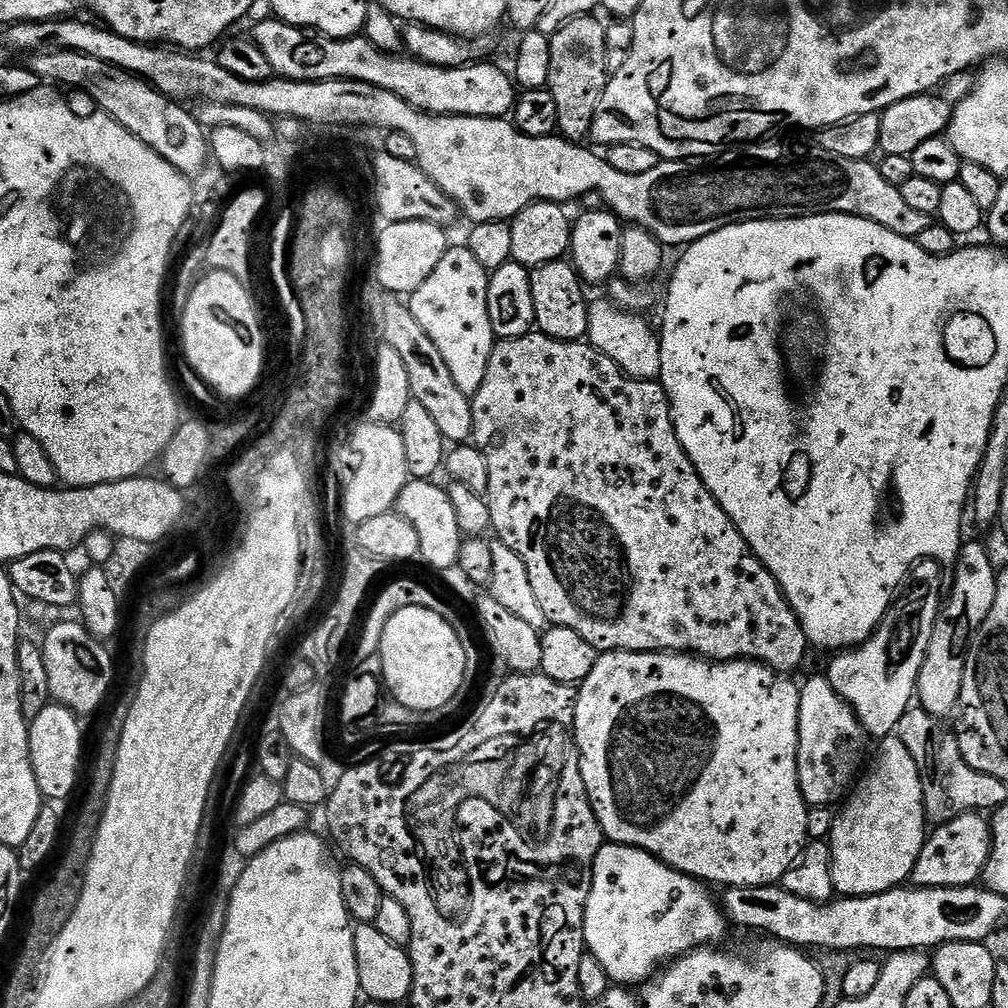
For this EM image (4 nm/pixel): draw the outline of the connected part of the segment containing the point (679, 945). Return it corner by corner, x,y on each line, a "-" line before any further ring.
611,842
601,844
592,863
592,885
584,907
584,946
587,955
598,958
599,965
606,970
613,985
640,986
679,956
685,956
695,948
719,945
730,924
717,897
715,900
707,890
695,876
688,876
669,864
663,864
658,857
641,848

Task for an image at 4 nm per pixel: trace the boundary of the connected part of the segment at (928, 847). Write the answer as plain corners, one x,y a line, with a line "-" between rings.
967,812
962,814
958,818
954,818
950,822
933,827
931,831
927,833
927,839
924,841
924,845
921,848
921,853
918,854
917,864
912,870
912,875
910,877
911,883
917,888
967,888
969,886
975,885
977,881
981,879
984,875
984,867
986,862
990,858
992,853
992,826
991,823
981,813
979,812

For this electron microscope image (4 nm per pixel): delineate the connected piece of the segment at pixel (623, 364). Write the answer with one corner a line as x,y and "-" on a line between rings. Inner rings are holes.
607,298
593,299
588,305
587,343
596,348
610,362
614,362
630,378
635,380
656,380
662,370
662,350
655,327
644,321
643,315
627,312

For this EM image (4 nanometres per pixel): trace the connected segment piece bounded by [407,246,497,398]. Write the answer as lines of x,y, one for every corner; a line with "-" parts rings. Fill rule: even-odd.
452,246
445,252
442,262
438,262
434,274
430,274
407,301
414,318
418,318
418,326
426,330
430,342
438,346
438,354
446,361
446,367
450,369
449,380
453,380
458,390
469,398
476,395
478,386
482,386
482,378
486,378
486,366
497,341
490,326
489,275
469,248

